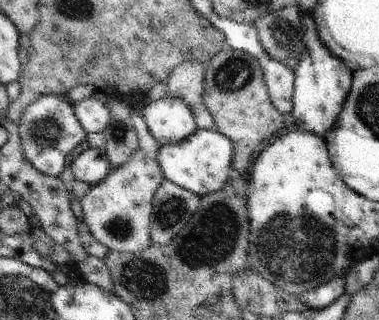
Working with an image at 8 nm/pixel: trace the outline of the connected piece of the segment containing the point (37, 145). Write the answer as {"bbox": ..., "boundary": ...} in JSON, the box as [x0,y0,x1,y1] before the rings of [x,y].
{"bbox":[18,94,87,178],"boundary":[[[49,94],[39,97],[23,112],[18,123],[20,146],[24,158],[39,173],[59,178],[65,169],[65,157],[83,141],[86,141],[87,132],[81,127],[66,97]]]}

